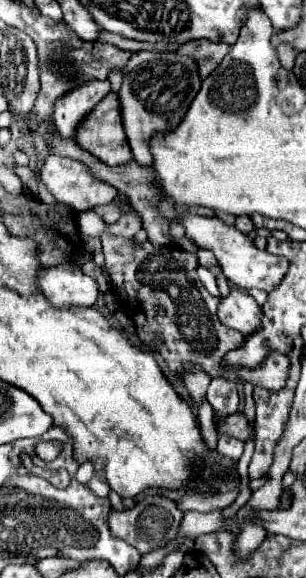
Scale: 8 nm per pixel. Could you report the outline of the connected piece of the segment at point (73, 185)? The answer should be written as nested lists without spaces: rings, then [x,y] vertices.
[[[49,154],[43,162],[43,168],[39,172],[39,178],[41,182],[47,186],[47,190],[61,202],[61,204],[67,204],[71,206],[73,210],[77,212],[83,212],[83,210],[91,210],[99,204],[109,204],[113,202],[113,198],[117,196],[117,190],[113,186],[107,186],[105,182],[99,182],[97,178],[91,178],[87,166],[83,166],[81,162],[75,162],[71,158],[63,158],[63,156],[55,156],[55,154]]]

